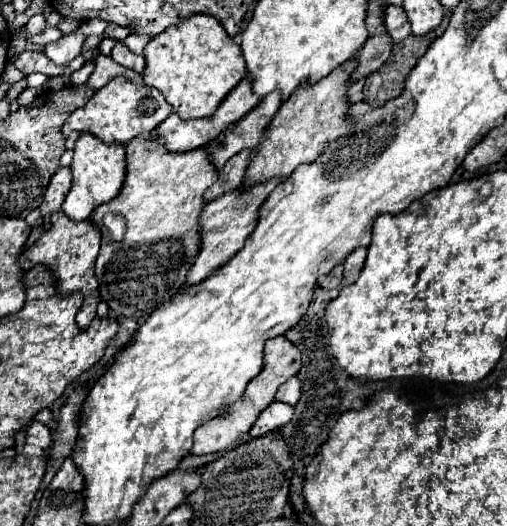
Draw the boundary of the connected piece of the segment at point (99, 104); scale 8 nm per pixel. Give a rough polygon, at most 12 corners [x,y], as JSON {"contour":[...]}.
{"contour":[[114,77],[62,125],[126,145],[172,107],[160,91]]}

